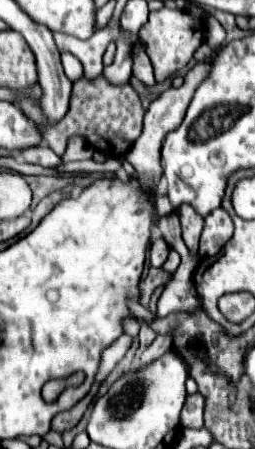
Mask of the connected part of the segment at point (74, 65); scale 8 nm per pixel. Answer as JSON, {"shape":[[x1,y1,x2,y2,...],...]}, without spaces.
{"shape":[[61,53,61,61,63,61,63,69,69,81,77,81,83,77,83,65,79,59,75,59,71,53]]}

